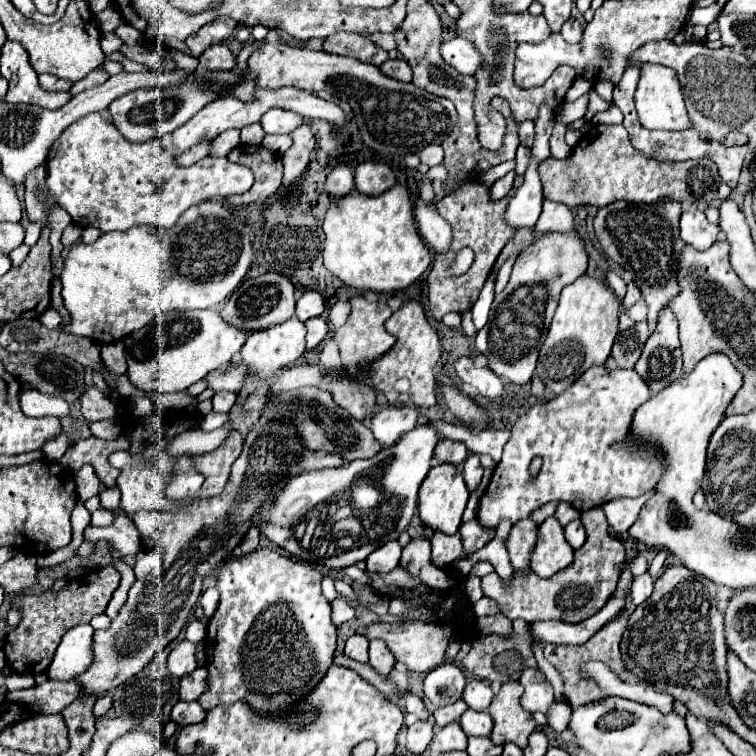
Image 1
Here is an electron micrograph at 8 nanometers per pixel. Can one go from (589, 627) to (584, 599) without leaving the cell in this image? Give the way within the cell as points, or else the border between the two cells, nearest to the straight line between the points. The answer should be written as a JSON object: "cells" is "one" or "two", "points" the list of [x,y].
{"cells":"two","points":[[529,624],[544,622],[544,620],[558,620],[558,622],[572,624],[581,623],[581,621],[596,615],[597,611],[600,611],[612,596]]}

